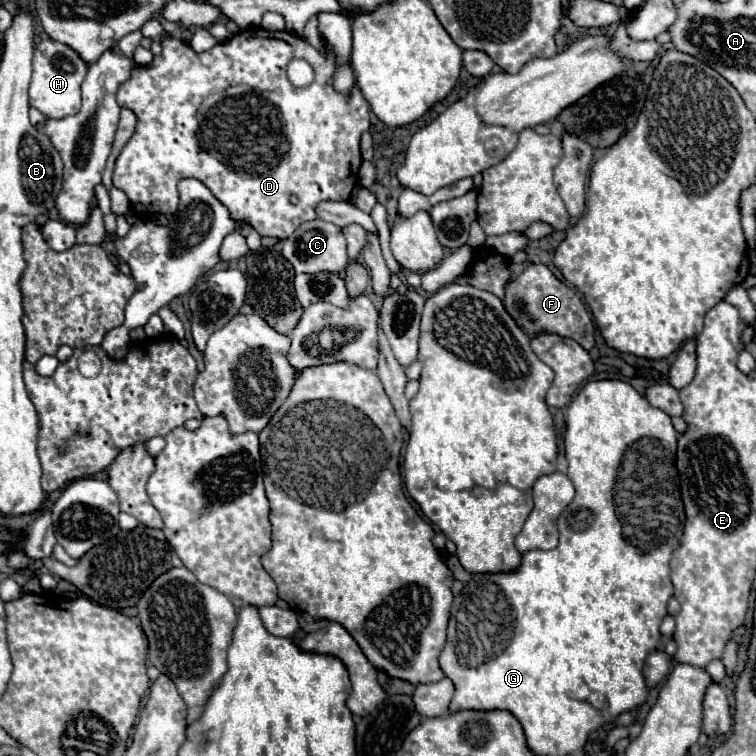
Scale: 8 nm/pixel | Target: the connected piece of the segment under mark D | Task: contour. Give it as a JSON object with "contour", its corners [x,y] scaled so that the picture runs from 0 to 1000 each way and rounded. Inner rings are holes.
{"contour":[[[337,37],[335,45],[332,40],[319,40],[313,42],[306,53],[300,56],[292,56],[292,58],[284,58],[279,66],[274,69],[258,69],[245,53],[237,53],[231,48],[221,48],[216,56],[213,56],[216,66],[213,71],[204,74],[202,81],[197,87],[179,87],[173,93],[173,103],[168,108],[163,108],[157,114],[157,122],[155,122],[155,138],[160,143],[168,143],[173,146],[179,153],[181,153],[181,169],[179,169],[179,177],[173,180],[173,185],[165,190],[165,196],[160,198],[155,214],[152,214],[152,228],[149,228],[149,246],[163,251],[176,272],[176,280],[181,286],[192,286],[192,288],[200,288],[205,283],[231,283],[234,280],[234,272],[237,272],[237,254],[234,254],[234,241],[242,238],[242,235],[261,235],[261,238],[269,238],[269,243],[282,254],[282,259],[306,280],[306,288],[311,294],[327,294],[335,304],[340,304],[345,312],[358,312],[358,315],[369,315],[369,317],[377,317],[382,315],[401,294],[406,291],[419,291],[419,270],[427,267],[427,265],[451,265],[451,267],[459,267],[464,262],[464,254],[472,243],[472,228],[475,228],[475,220],[478,220],[478,201],[475,201],[475,183],[483,172],[488,172],[488,151],[485,151],[485,132],[480,130],[475,114],[464,116],[464,122],[446,122],[440,116],[440,101],[446,95],[446,74],[443,74],[443,66],[438,58],[430,58],[433,63],[433,74],[427,69],[422,69],[419,63],[414,63],[409,56],[403,56],[401,50],[390,48],[390,45],[382,45],[382,42],[356,42],[348,40],[348,37]],[[388,77],[401,77],[406,79],[414,93],[417,93],[417,111],[409,111],[403,116],[390,116],[388,111],[382,111],[382,103],[380,103],[380,85],[388,79]],[[353,119],[361,122],[361,130],[366,130],[364,124],[372,122],[372,140],[364,140],[364,138],[356,138],[353,140]],[[276,143],[290,143],[290,148],[274,148]],[[385,259],[393,259],[393,270],[385,270]]]}

